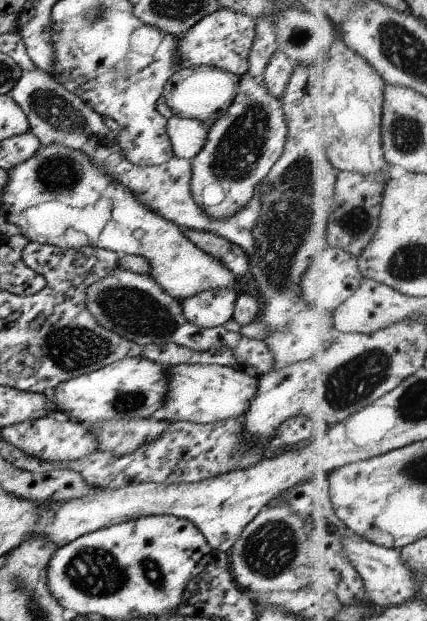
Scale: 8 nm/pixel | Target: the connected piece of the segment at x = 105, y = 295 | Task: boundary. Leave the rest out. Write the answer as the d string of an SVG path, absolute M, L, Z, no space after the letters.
M117 266L111 275L92 283L85 291L85 295L86 308L100 326L137 345L174 343L199 353L226 347L233 352L239 365L246 369L254 369L258 375L274 370L273 356L264 341L229 331L223 325L200 328L188 322L181 311L181 304L168 296L148 273L133 273L120 270Z

